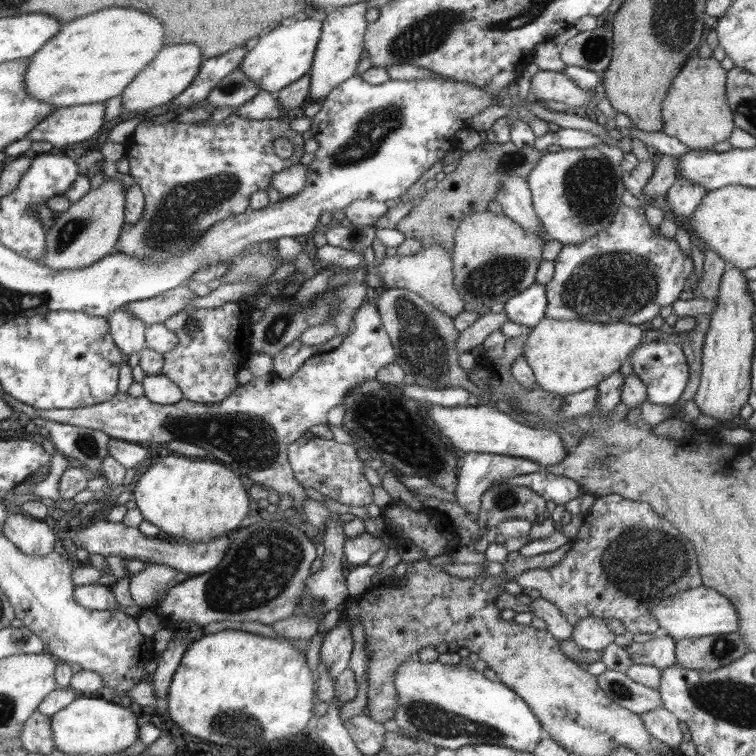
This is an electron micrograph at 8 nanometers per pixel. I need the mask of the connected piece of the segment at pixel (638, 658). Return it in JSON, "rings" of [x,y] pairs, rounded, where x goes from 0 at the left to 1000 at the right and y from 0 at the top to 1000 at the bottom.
{"rings":[[[881,839],[873,843],[865,841],[854,849],[835,848],[825,860],[837,878],[852,878],[868,884],[884,884],[894,877],[893,869],[894,847]]]}

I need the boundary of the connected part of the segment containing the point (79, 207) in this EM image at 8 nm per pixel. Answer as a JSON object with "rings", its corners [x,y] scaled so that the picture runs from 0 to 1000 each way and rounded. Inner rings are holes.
{"rings":[[[159,233],[140,235],[130,250],[119,250],[114,259],[79,282],[73,296],[63,303],[62,333],[54,344],[56,349],[63,354],[93,358],[120,353],[147,336],[151,323],[157,320],[167,294],[164,246],[156,237]]]}

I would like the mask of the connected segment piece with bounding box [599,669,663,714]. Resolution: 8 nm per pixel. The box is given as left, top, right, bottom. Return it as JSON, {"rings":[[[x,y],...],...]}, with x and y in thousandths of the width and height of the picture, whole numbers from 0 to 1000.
{"rings":[[[815,886],[795,888],[792,909],[815,931],[835,938],[837,943],[852,944],[877,934],[876,917],[856,906],[845,905],[829,894],[829,890]]]}

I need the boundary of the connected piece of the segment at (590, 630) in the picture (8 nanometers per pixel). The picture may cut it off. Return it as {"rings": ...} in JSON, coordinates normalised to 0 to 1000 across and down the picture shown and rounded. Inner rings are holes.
{"rings":[[[779,815],[759,827],[755,845],[767,856],[780,861],[799,861],[804,852],[812,849],[812,835],[807,833],[799,819]]]}

